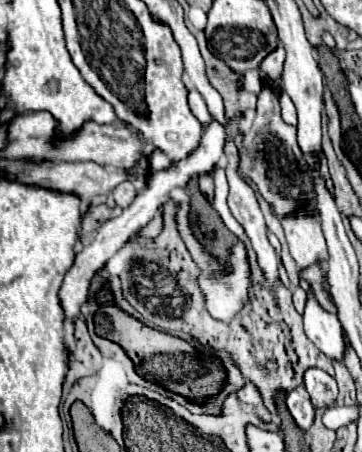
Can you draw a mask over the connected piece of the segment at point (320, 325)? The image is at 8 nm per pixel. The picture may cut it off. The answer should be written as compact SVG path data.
M310 288L306 298L306 308L304 308L304 332L306 336L328 356L342 360L344 356L344 340L342 340L342 326L338 322L336 314L326 312L314 290Z

